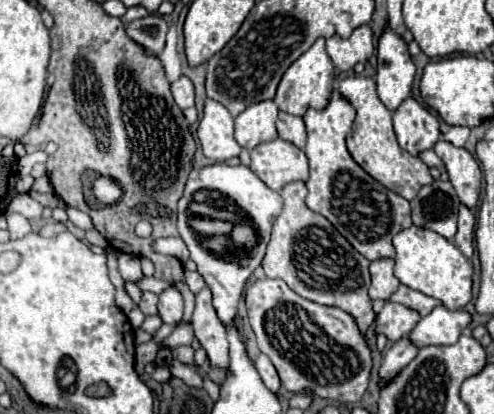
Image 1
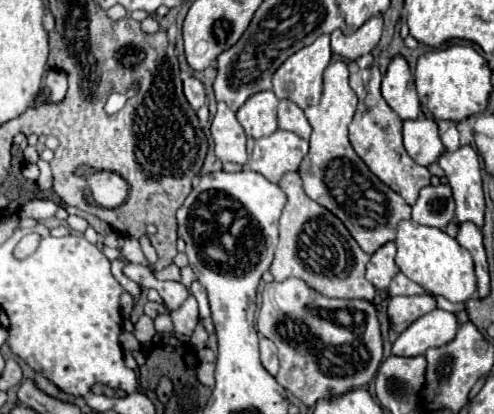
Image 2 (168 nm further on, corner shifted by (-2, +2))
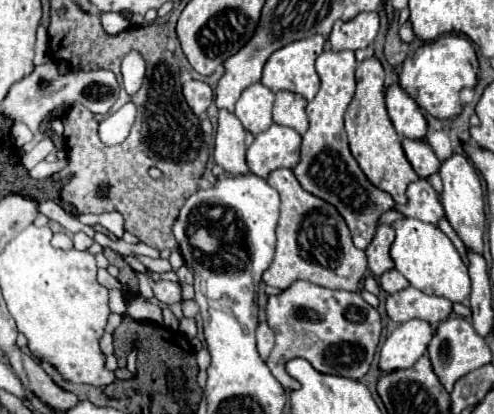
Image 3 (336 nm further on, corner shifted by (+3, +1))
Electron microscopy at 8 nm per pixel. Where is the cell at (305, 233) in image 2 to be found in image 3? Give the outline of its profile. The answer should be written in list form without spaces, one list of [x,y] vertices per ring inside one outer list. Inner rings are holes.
[[[275,169],[267,177],[267,183],[279,191],[281,195],[281,217],[277,223],[277,251],[271,267],[263,273],[263,281],[271,287],[287,289],[291,283],[303,279],[327,289],[343,289],[343,291],[357,291],[361,279],[367,271],[367,257],[365,251],[357,249],[351,241],[351,233],[347,229],[345,219],[339,215],[339,211],[305,191],[293,169]],[[323,227],[333,227],[339,241],[339,253],[337,245],[327,245],[323,239]]]

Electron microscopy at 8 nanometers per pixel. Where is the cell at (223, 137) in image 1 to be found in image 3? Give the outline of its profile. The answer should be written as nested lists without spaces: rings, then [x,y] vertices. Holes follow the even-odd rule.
[[[221,109],[219,127],[215,133],[215,163],[229,175],[247,175],[249,167],[245,161],[245,149],[245,129],[241,121],[233,113]]]

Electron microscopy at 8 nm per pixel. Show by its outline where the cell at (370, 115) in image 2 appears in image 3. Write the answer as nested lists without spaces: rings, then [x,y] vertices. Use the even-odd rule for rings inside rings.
[[[369,57],[359,63],[357,67],[357,91],[353,101],[349,103],[349,109],[345,113],[345,131],[349,137],[349,147],[359,163],[361,171],[367,175],[367,179],[381,191],[389,193],[395,203],[407,203],[405,189],[409,183],[419,181],[415,175],[411,163],[407,161],[401,139],[393,129],[393,123],[385,109],[385,71],[379,63],[379,59]]]

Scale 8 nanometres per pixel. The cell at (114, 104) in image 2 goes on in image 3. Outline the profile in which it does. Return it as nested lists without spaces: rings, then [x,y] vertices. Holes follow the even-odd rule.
[[[47,63],[47,65],[39,65],[33,69],[31,75],[23,77],[21,81],[17,81],[7,97],[1,103],[1,111],[5,117],[9,117],[11,121],[21,121],[25,125],[31,127],[31,131],[39,131],[41,121],[59,111],[61,107],[71,107],[75,103],[81,103],[83,107],[87,107],[91,113],[101,113],[105,115],[113,103],[119,97],[119,83],[115,79],[113,71],[105,71],[105,69],[95,69],[95,71],[67,71],[65,75],[59,73],[55,63]]]

